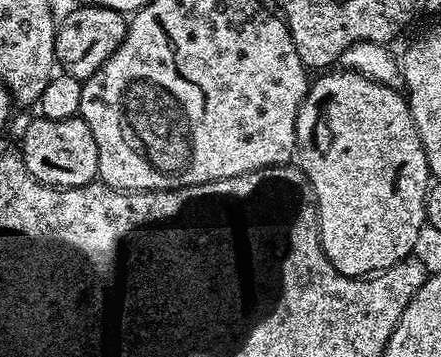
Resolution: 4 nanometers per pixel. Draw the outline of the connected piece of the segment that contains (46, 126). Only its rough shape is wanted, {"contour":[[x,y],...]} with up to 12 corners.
{"contour":[[80,115],[35,118],[21,151],[31,177],[80,188],[99,175]]}

